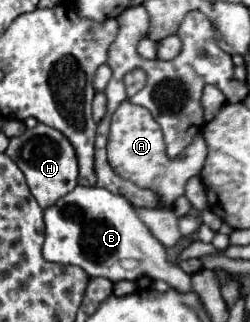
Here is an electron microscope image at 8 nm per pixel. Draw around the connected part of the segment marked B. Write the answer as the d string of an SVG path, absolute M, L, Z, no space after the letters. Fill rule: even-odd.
M75 186L67 196L45 208L45 246L43 256L49 262L73 264L91 278L107 278L111 282L137 280L149 276L165 280L177 292L193 292L191 276L177 264L167 262L163 244L141 222L135 208L119 194L99 186Z

